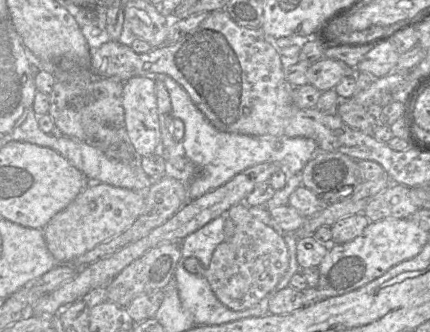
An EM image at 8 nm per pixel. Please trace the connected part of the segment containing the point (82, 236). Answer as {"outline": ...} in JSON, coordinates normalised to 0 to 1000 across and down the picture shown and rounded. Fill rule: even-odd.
{"outline":[[[207,548],[174,599],[130,642],[100,687],[109,747],[135,792],[167,792],[174,777],[223,738],[291,696],[323,654],[333,627],[335,578],[237,548]]]}

